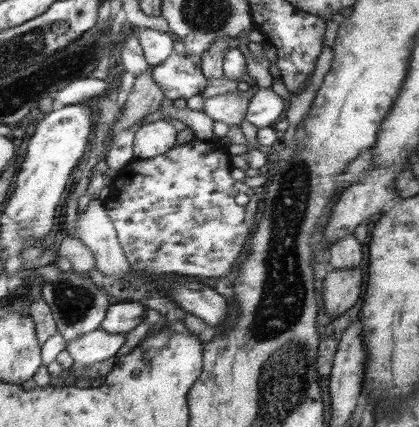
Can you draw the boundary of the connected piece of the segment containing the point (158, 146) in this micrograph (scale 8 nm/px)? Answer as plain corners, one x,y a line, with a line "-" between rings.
168,121
147,123
135,133
133,159
151,159
168,153
176,143
178,130

